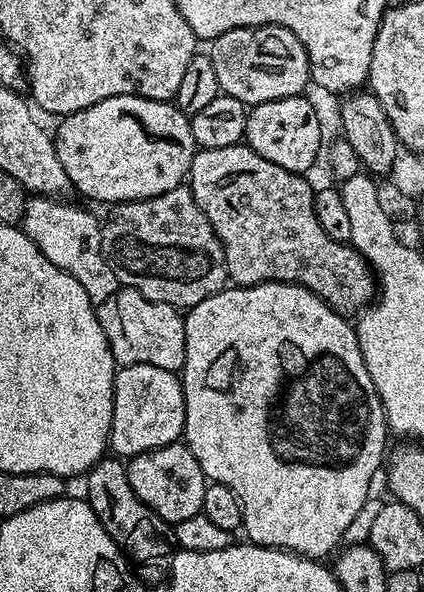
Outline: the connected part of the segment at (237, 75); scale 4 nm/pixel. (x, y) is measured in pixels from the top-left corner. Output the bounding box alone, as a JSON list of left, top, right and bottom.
[209,24,311,106]

